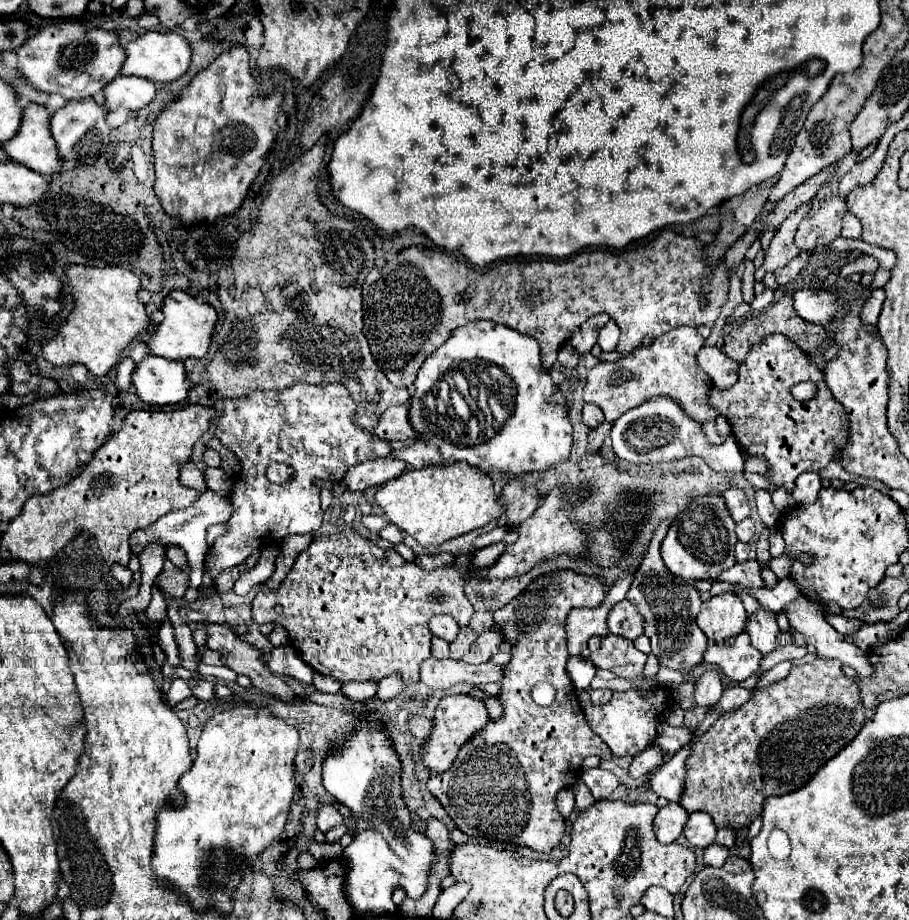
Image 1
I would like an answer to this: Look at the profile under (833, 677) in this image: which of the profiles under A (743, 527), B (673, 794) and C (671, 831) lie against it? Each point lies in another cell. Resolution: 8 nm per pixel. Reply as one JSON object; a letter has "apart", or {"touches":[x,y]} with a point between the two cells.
{"A":"apart","B":{"touches":[685,773]},"C":{"touches":[683,807]}}

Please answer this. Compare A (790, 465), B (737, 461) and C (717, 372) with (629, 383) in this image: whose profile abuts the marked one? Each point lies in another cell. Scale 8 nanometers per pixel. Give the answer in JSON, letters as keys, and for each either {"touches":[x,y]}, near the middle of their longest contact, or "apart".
{"A":{"touches":[710,404]},"B":{"touches":[670,399]},"C":{"touches":[701,367]}}

